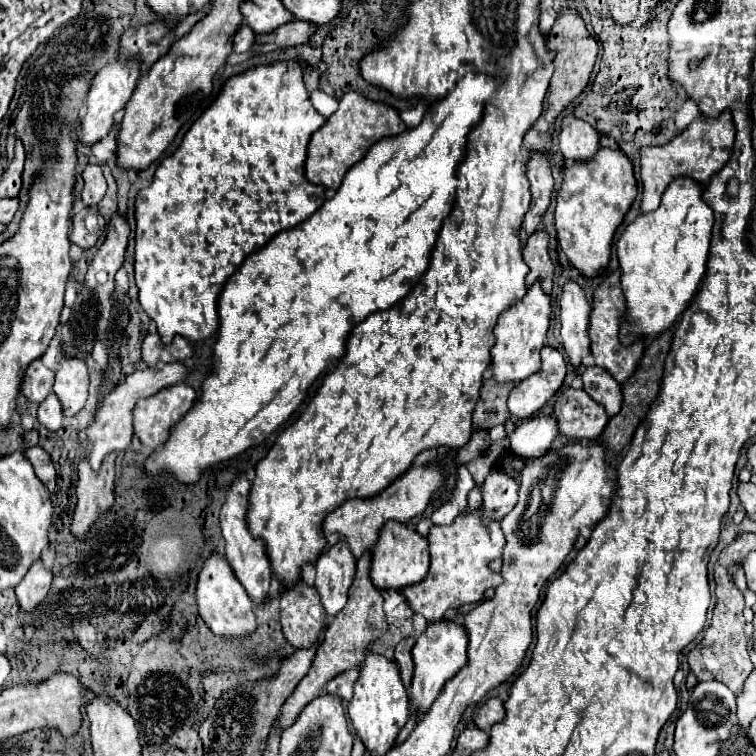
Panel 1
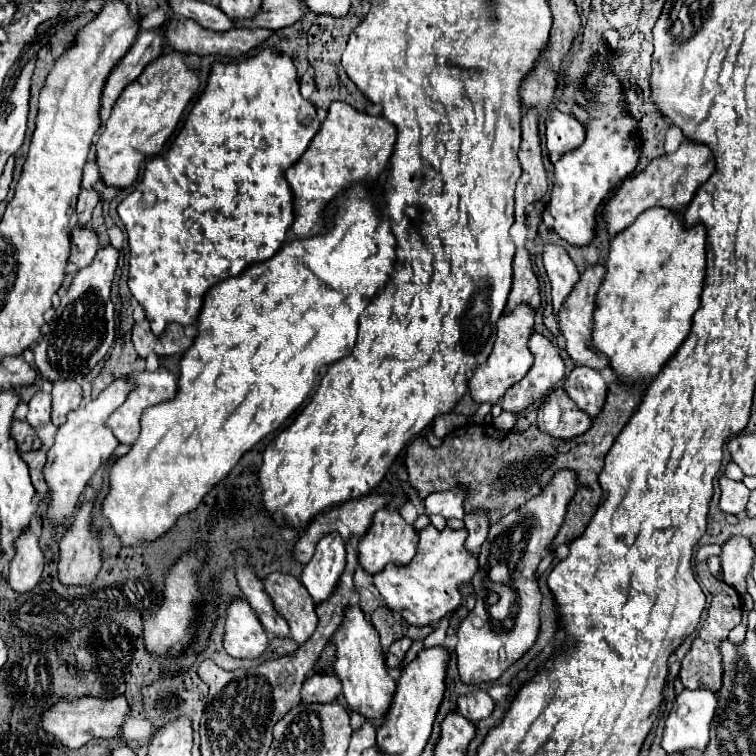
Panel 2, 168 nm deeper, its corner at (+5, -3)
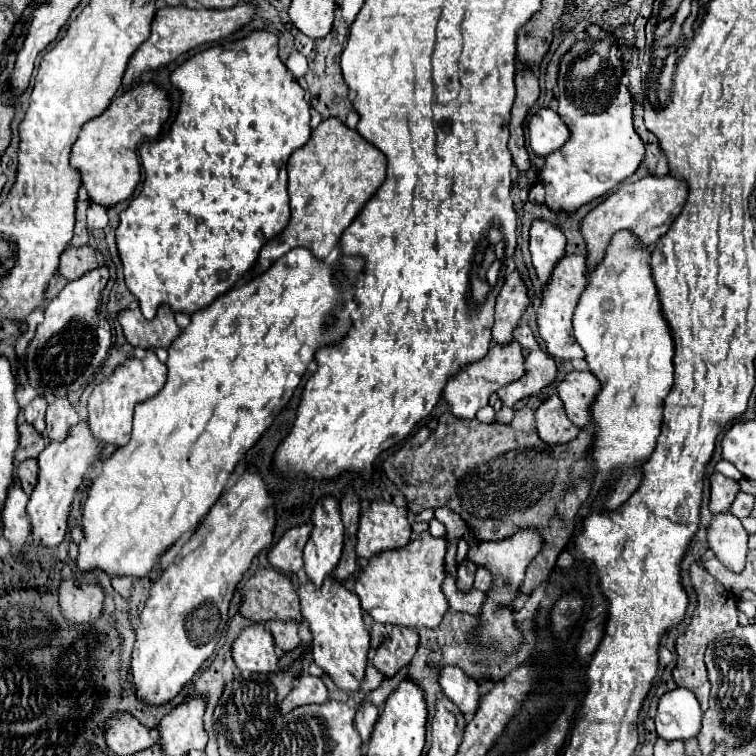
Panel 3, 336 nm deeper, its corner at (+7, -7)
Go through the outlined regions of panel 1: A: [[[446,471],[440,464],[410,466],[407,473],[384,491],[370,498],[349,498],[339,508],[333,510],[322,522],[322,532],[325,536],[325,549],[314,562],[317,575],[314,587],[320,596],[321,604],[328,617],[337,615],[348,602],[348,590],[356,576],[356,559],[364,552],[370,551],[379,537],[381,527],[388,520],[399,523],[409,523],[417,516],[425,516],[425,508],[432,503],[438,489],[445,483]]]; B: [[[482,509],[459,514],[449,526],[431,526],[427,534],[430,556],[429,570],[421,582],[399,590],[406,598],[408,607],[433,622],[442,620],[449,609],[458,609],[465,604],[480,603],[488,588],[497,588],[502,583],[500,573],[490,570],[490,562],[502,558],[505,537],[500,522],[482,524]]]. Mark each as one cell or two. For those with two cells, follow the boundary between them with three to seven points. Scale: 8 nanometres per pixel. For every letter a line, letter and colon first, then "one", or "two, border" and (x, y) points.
A: two, border (325, 549), (337, 541), (343, 540), (355, 559)
B: one

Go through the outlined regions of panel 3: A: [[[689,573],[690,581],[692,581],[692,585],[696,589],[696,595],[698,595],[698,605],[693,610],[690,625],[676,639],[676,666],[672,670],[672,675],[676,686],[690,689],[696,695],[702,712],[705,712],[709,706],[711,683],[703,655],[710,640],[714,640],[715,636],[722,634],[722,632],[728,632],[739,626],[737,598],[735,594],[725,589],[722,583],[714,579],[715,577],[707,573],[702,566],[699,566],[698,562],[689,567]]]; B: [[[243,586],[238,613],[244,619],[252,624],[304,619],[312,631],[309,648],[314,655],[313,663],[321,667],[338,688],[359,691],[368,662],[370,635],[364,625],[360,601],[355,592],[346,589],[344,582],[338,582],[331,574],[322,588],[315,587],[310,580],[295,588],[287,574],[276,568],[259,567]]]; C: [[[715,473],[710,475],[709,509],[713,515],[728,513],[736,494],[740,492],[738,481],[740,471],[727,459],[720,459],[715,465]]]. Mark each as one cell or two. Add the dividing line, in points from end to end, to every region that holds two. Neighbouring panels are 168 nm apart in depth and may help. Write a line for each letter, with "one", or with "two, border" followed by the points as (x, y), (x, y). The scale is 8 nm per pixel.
A: one
B: two, border (297, 588), (300, 613), (303, 618)
C: two, border (715, 471), (717, 470), (737, 482)

